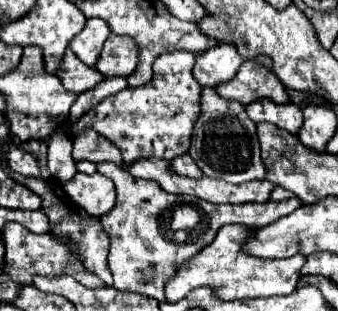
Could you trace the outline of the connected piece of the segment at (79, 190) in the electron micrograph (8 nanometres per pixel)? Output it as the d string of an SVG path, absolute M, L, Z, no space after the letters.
M77 172L73 180L63 184L69 198L89 216L103 216L115 206L115 186L109 178L95 172L93 176Z

